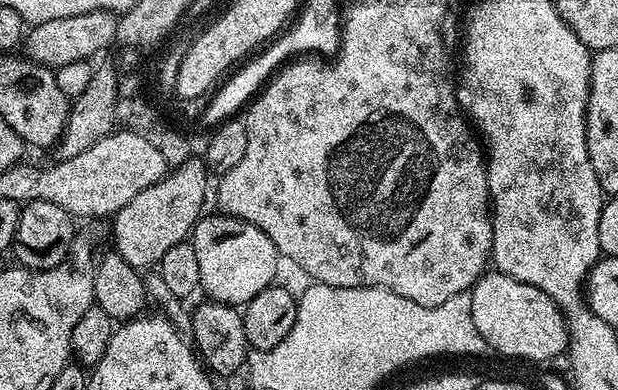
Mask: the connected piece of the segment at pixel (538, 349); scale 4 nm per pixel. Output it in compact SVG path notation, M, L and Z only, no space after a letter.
M487 270L470 289L469 295L473 324L483 338L491 340L492 346L504 348L508 354L545 356L548 360L568 351L563 309L556 306L549 294L537 290L537 286L529 286L498 270Z

